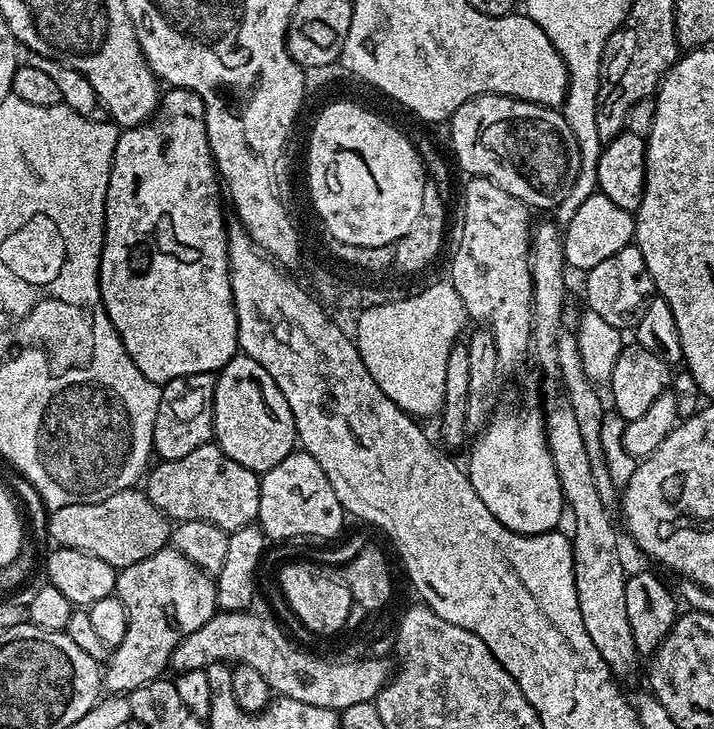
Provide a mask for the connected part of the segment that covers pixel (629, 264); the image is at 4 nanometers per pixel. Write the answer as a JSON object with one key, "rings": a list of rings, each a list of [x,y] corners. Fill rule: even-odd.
{"rings":[[[635,243],[628,244],[588,270],[583,278],[584,296],[588,299],[587,311],[598,314],[602,322],[610,322],[610,326],[621,330],[631,329],[635,325],[654,292],[652,279],[646,270],[646,258],[642,258],[642,250],[638,250]]]}

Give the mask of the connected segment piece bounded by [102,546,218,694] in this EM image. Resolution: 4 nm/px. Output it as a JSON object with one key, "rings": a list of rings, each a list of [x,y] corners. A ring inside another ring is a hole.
{"rings":[[[171,546],[158,550],[158,554],[150,554],[150,558],[142,558],[142,562],[134,562],[134,566],[119,569],[114,595],[122,602],[122,606],[126,606],[128,626],[126,638],[122,638],[122,642],[107,657],[102,672],[102,688],[108,694],[129,692],[152,680],[161,679],[165,675],[164,668],[166,670],[170,665],[175,648],[187,635],[210,622],[210,618],[218,611],[215,579]]]}

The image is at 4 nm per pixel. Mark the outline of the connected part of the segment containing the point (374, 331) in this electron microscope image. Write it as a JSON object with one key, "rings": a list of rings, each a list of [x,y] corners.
{"rings":[[[451,282],[432,284],[421,290],[417,296],[404,296],[386,302],[384,305],[371,306],[361,311],[355,318],[356,332],[354,339],[366,370],[382,386],[382,394],[386,394],[403,412],[413,418],[420,416],[435,417],[444,406],[446,390],[446,358],[453,344],[461,339],[460,331],[464,328],[464,320],[469,314],[464,308],[462,298],[458,298],[458,290],[454,290]]]}

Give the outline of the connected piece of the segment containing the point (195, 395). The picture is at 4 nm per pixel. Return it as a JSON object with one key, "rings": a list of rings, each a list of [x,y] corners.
{"rings":[[[211,372],[174,378],[161,387],[160,405],[154,418],[152,435],[152,451],[160,460],[186,458],[186,454],[191,454],[198,450],[198,446],[207,444],[213,439],[215,389],[216,376]]]}

